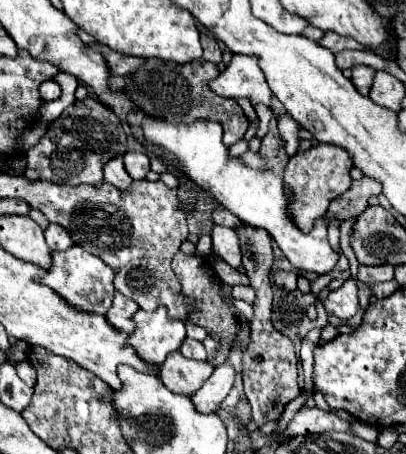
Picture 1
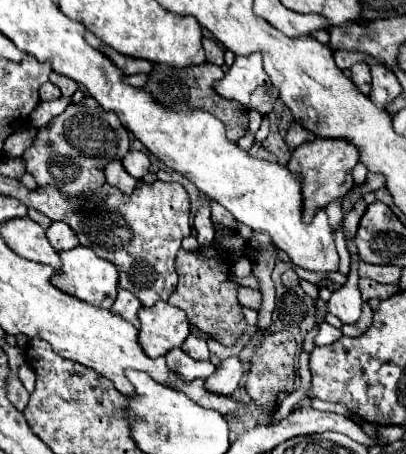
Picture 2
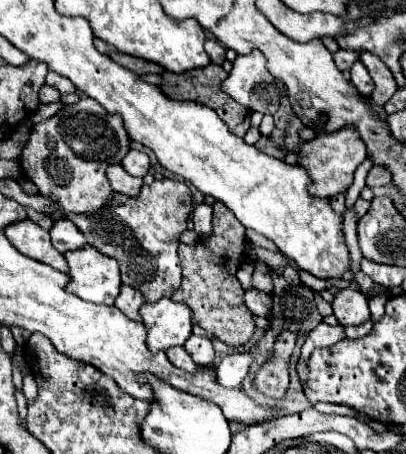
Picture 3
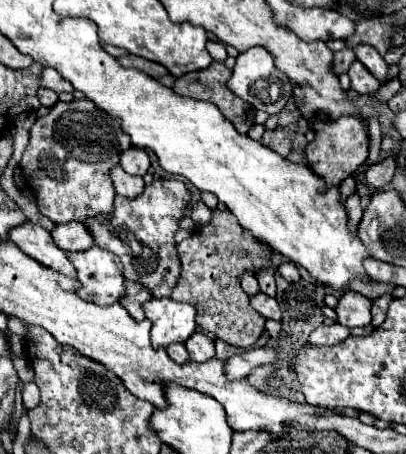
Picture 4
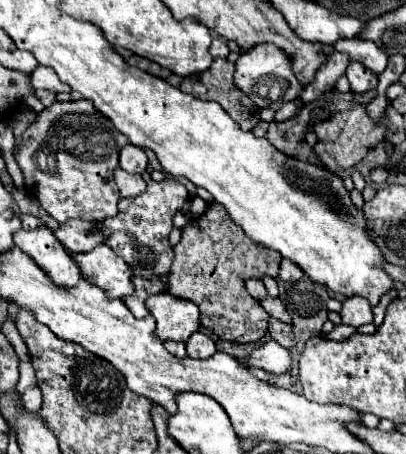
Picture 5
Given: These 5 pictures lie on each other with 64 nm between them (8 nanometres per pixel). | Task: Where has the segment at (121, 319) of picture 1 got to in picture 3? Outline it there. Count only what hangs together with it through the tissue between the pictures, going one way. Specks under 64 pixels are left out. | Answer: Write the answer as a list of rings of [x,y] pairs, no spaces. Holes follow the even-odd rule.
[[[122,284],[120,294],[118,294],[118,298],[116,298],[116,306],[118,306],[128,318],[140,322],[140,306],[142,306],[144,302],[146,302],[146,300],[144,300],[144,294],[142,294],[140,290],[134,290],[132,286]]]

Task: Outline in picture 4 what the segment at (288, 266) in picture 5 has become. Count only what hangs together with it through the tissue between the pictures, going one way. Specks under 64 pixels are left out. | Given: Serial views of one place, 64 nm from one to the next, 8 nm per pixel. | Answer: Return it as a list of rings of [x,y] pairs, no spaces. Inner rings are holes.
[[[284,262],[284,264],[280,264],[280,266],[278,266],[278,272],[280,272],[280,276],[282,276],[284,280],[288,280],[288,282],[296,282],[296,280],[300,280],[300,272],[298,272],[296,264],[292,264],[292,262]]]

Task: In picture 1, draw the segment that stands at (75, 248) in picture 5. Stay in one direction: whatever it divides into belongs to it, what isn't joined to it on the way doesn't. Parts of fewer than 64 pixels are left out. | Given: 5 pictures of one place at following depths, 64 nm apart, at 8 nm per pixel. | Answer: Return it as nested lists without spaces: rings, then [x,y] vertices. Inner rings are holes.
[[[50,224],[44,230],[44,236],[46,236],[46,244],[50,246],[50,250],[68,250],[70,246],[74,246],[66,228],[60,228],[60,224]]]

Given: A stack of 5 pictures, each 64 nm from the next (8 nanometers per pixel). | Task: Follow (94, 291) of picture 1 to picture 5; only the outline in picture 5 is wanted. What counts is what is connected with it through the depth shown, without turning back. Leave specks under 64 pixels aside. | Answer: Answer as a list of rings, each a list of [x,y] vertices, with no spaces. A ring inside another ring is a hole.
[[[106,244],[86,254],[74,254],[72,258],[80,264],[80,270],[86,274],[88,282],[100,286],[110,296],[124,298],[134,292],[132,268],[128,268],[128,264]]]

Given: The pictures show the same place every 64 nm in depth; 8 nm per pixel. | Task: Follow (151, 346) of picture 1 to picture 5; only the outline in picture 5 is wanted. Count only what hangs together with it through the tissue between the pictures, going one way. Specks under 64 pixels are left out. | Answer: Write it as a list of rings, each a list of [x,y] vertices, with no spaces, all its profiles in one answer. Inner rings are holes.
[[[170,292],[148,296],[146,306],[156,318],[156,336],[160,340],[186,342],[200,328],[200,310],[190,300],[180,300]]]

